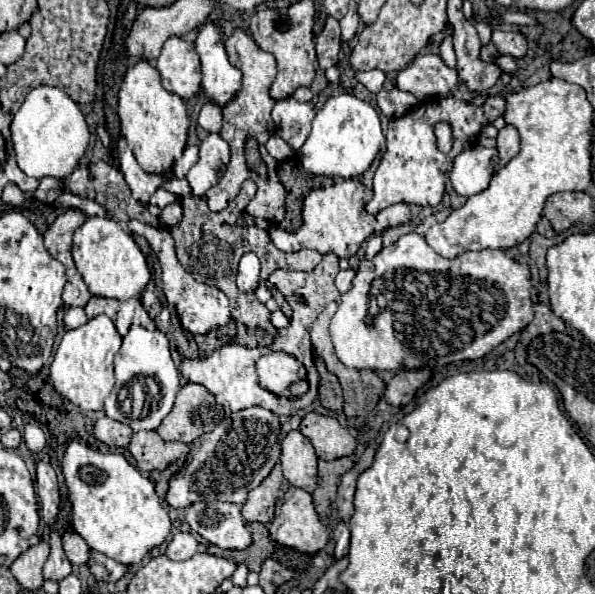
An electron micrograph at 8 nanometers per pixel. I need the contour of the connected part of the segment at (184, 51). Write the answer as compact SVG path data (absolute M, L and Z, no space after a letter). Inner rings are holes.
M168 38L162 46L162 54L156 60L156 70L160 72L160 82L172 94L178 94L182 100L190 100L200 90L200 58L192 46L184 38Z

